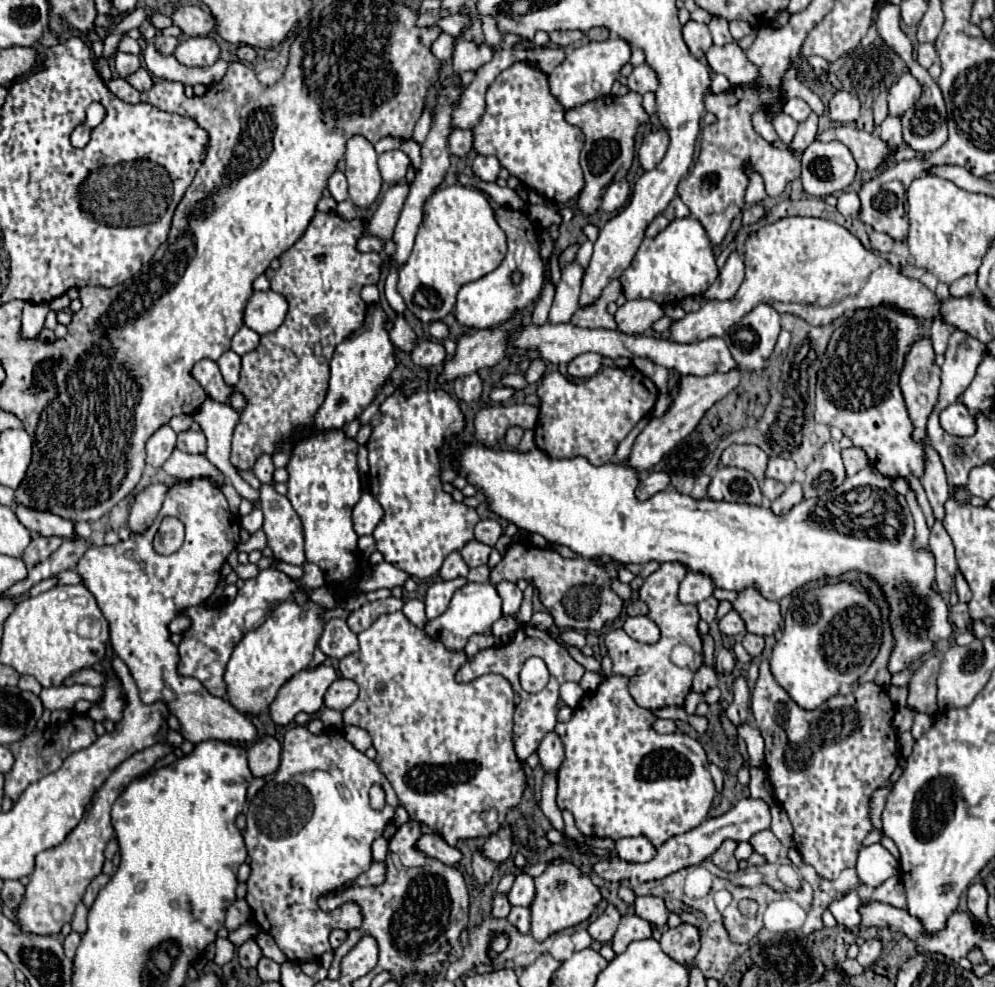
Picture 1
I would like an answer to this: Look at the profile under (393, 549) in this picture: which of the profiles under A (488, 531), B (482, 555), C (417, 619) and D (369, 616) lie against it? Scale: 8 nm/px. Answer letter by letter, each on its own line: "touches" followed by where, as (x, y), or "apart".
A: touches (473, 528)
B: touches (465, 543)
C: apart
D: apart

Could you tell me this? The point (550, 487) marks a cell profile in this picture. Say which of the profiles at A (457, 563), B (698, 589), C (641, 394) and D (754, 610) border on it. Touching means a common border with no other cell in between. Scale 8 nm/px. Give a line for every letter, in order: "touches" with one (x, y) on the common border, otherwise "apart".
A: apart
B: touches (703, 575)
C: touches (572, 457)
D: touches (759, 593)

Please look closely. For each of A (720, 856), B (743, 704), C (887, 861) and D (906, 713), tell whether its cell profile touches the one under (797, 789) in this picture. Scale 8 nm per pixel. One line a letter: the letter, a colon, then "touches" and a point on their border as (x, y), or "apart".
A: apart
B: touches (750, 705)
C: touches (857, 856)
D: touches (891, 722)

